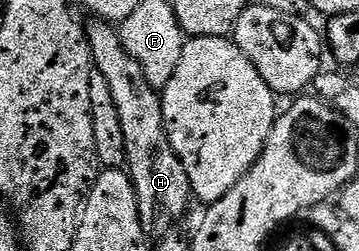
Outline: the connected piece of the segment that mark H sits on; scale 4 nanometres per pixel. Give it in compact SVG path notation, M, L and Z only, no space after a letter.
M105 20L91 21L91 26L85 27L86 45L90 52L93 69L104 76L108 89L112 92L112 104L116 104L116 116L120 118L120 132L123 133L124 148L126 149L125 169L130 181L134 183L134 191L138 197L138 214L143 223L150 224L157 214L166 213L170 218L178 218L186 210L186 205L192 202L188 176L175 156L170 141L166 139L166 129L162 127L162 100L156 93L155 87L148 84L140 64L132 60L132 56L122 46L122 37L111 23Z

